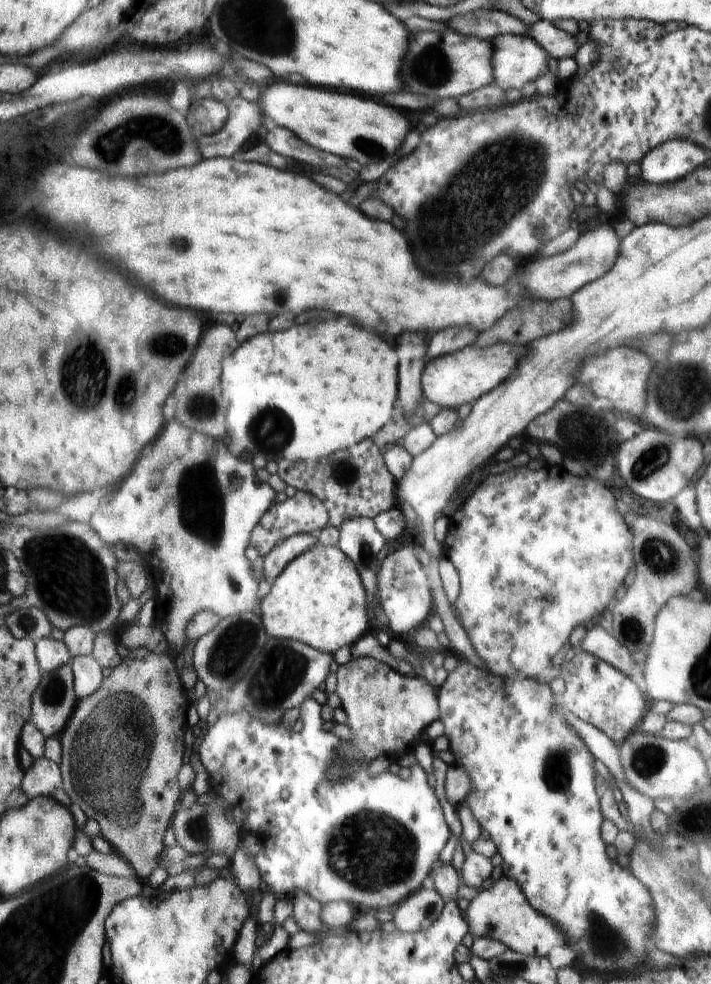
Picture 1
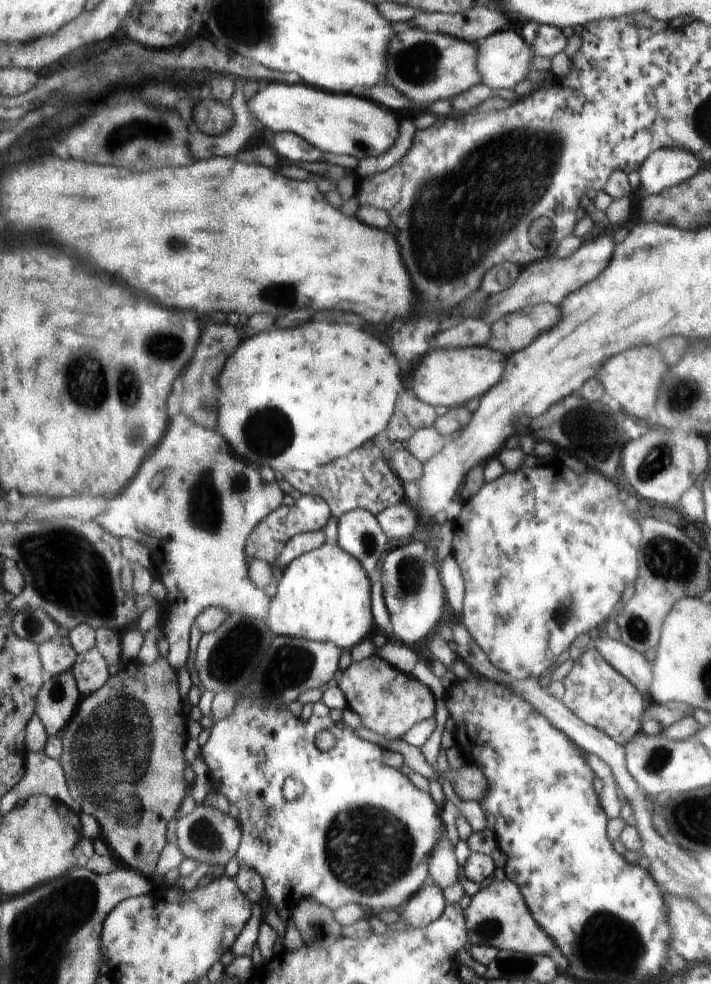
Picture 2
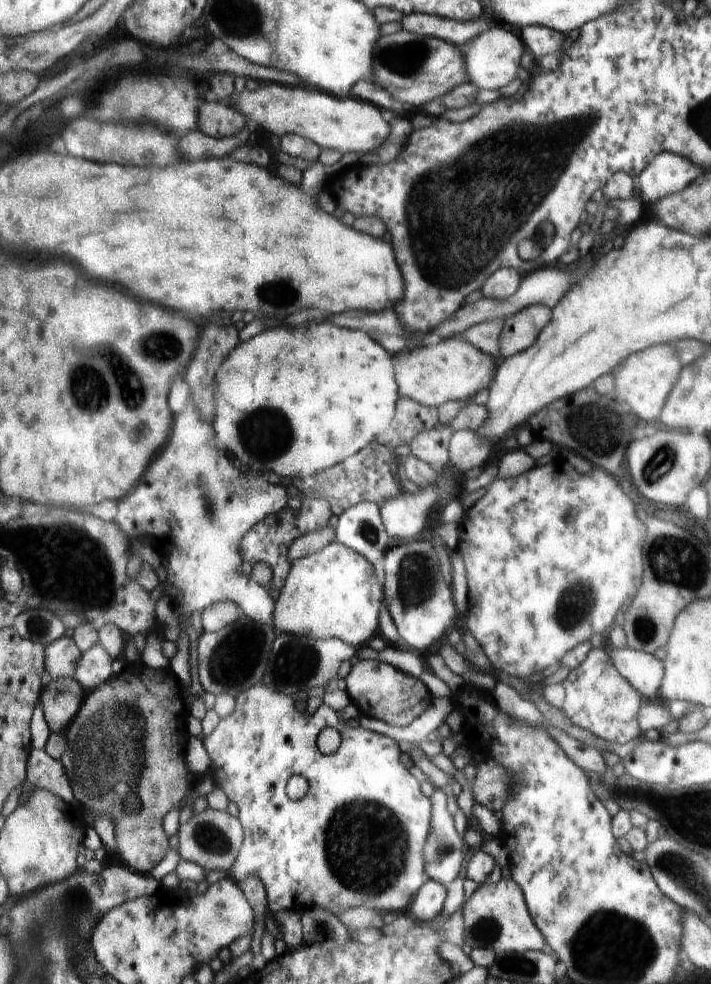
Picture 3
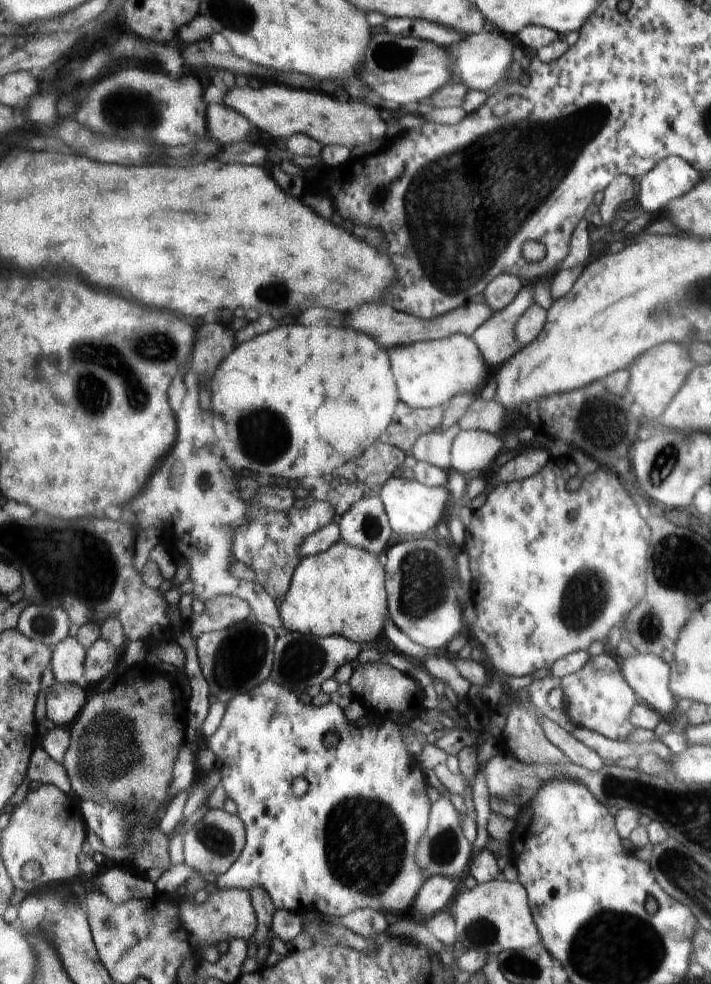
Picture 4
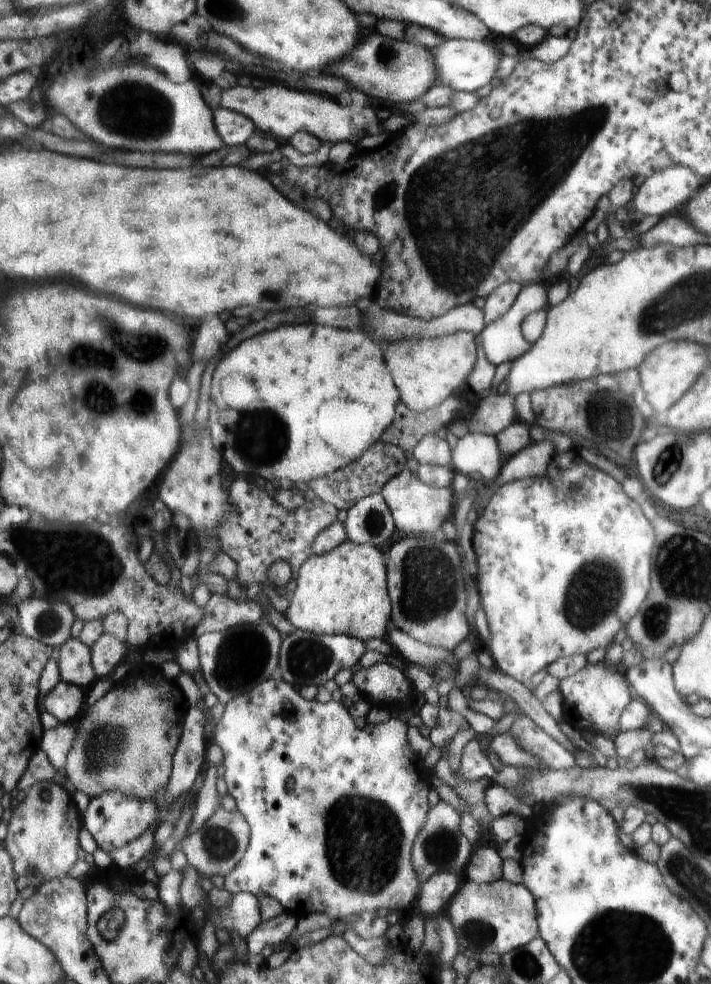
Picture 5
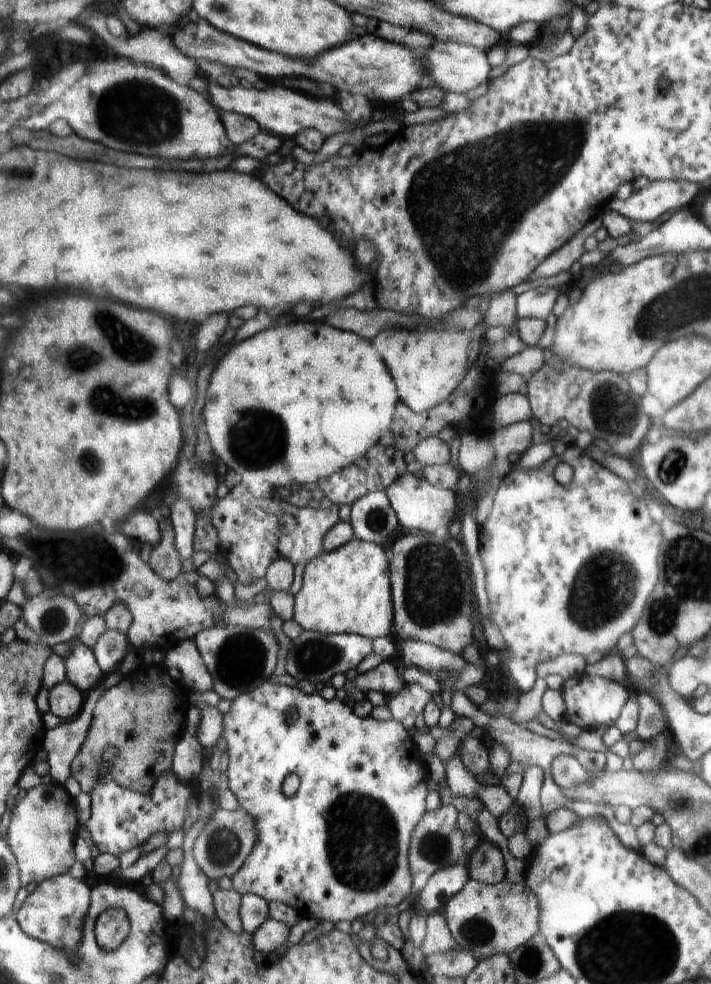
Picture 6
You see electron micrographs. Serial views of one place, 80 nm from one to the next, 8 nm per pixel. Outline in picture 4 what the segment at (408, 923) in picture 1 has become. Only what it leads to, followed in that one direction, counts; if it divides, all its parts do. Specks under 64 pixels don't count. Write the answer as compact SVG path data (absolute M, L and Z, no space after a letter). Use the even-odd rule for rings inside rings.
M429 876L416 897L415 908L430 918L437 912L446 909L457 894L457 886L450 877Z

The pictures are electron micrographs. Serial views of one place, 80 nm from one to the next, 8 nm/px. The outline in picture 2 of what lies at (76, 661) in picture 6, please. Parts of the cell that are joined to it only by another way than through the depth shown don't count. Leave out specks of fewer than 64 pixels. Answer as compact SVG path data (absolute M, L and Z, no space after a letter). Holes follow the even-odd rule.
M58 635L39 645L39 650L44 670L49 676L70 671L76 662L77 652L68 637Z

